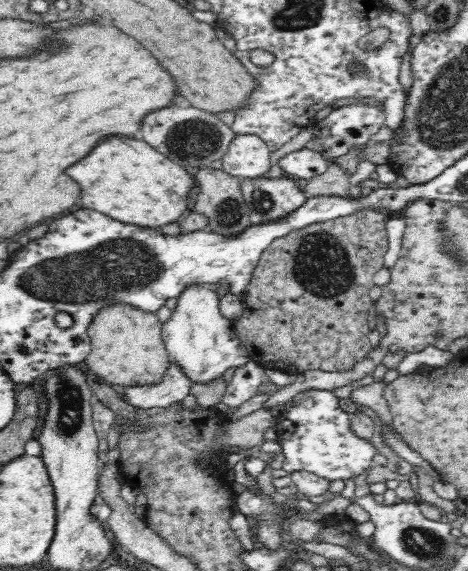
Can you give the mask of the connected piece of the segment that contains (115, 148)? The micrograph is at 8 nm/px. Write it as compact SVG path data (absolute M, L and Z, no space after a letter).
M114 137L114 141L110 139L94 151L98 155L86 155L66 169L66 175L82 189L84 207L96 209L122 223L149 228L174 223L188 209L188 193L196 192L192 175L148 143L138 139L124 143Z

